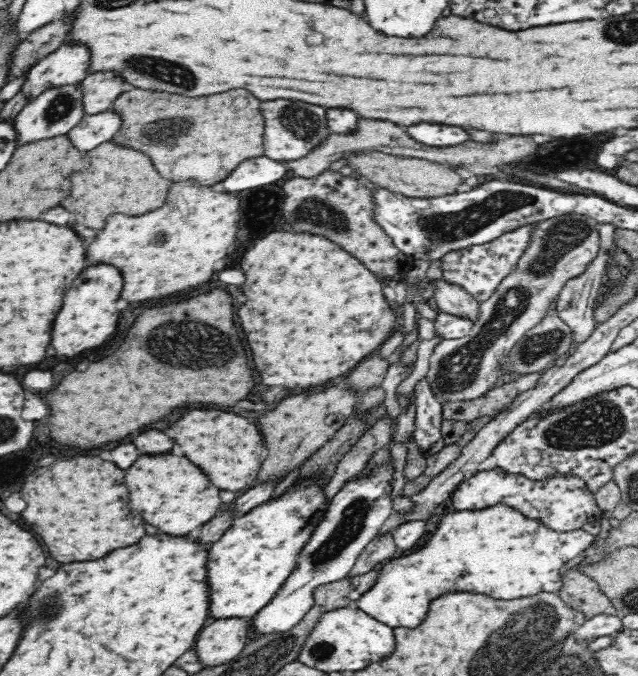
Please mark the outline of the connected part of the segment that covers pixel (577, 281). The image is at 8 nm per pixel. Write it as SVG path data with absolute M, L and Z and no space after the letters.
M601 224L598 230L601 241L601 250L598 258L588 266L588 269L584 274L580 274L580 276L568 280L568 282L566 282L562 287L562 291L558 298L556 306L558 316L562 321L564 321L564 323L566 323L566 325L568 325L568 327L570 327L570 331L572 331L572 344L570 344L570 348L568 348L567 354L572 354L575 351L575 348L578 348L578 346L580 346L580 344L582 344L587 338L590 338L590 335L597 327L594 312L596 305L600 300L602 286L604 284L602 283L603 277L606 274L608 260L610 260L611 257L608 250L612 249L615 244L615 233L617 229L609 224Z

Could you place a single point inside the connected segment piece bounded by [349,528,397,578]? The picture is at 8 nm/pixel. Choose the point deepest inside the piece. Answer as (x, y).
(381, 549)

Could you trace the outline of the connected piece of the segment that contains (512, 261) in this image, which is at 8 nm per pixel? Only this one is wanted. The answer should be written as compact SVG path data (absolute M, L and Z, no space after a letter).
M532 225L518 228L518 230L500 236L493 242L470 246L446 254L440 261L443 279L450 284L459 284L478 302L489 300L503 278L516 268L518 260L531 242L532 231Z

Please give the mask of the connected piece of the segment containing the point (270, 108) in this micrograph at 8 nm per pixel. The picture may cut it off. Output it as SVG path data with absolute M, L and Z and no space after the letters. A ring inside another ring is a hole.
M272 100L262 102L262 116L266 120L264 128L266 156L275 161L288 162L304 158L330 136L326 110L320 106L310 106L306 102L292 102L292 100ZM284 108L286 108L286 120L284 120Z

